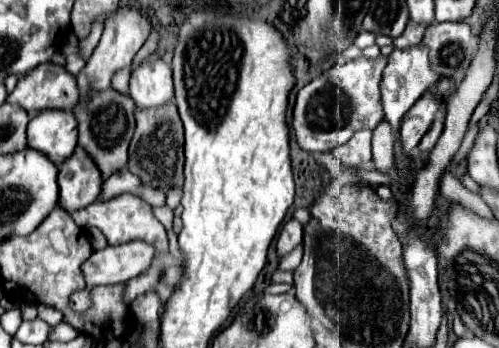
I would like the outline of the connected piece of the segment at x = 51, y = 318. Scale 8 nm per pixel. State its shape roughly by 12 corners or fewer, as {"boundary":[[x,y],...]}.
{"boundary":[[38,305],[38,315],[50,325],[62,321],[62,313],[56,309]]}

